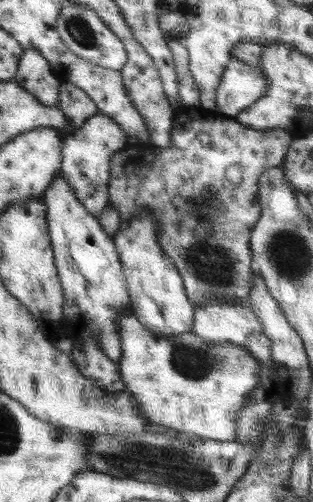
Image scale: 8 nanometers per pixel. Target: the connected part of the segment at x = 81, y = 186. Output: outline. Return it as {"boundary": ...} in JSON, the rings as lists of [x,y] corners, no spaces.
{"boundary":[[[94,112],[74,134],[65,135],[62,146],[61,170],[72,188],[75,198],[92,214],[100,216],[107,206],[108,180],[110,180],[110,158],[112,154],[128,144],[127,135],[116,122],[102,112]]]}

